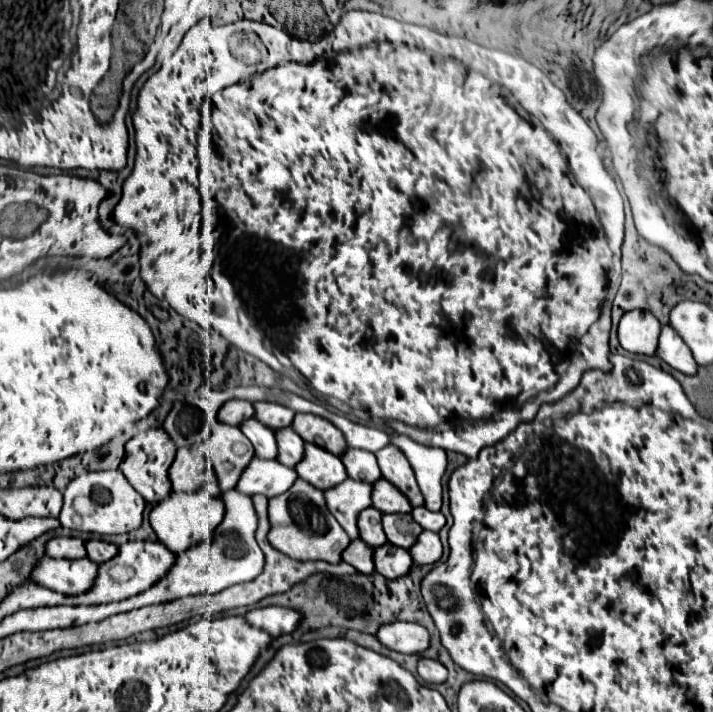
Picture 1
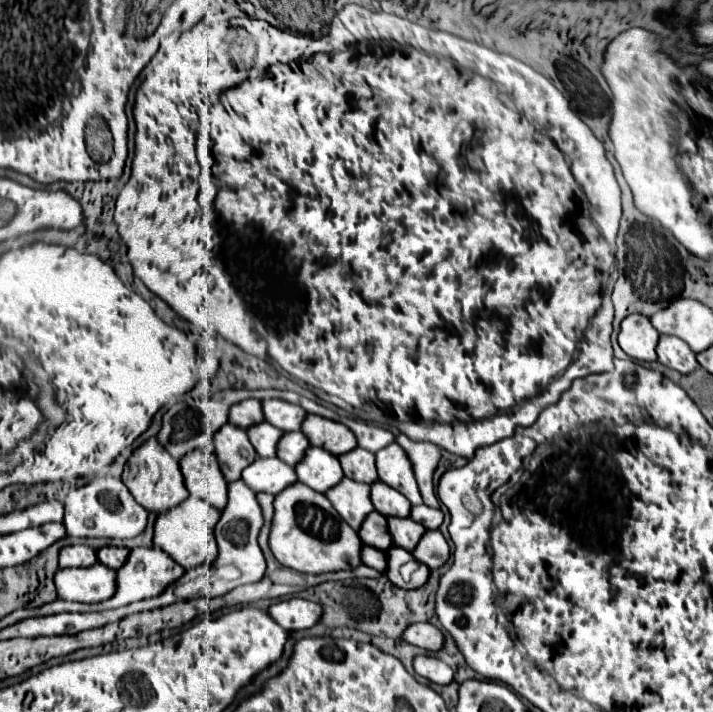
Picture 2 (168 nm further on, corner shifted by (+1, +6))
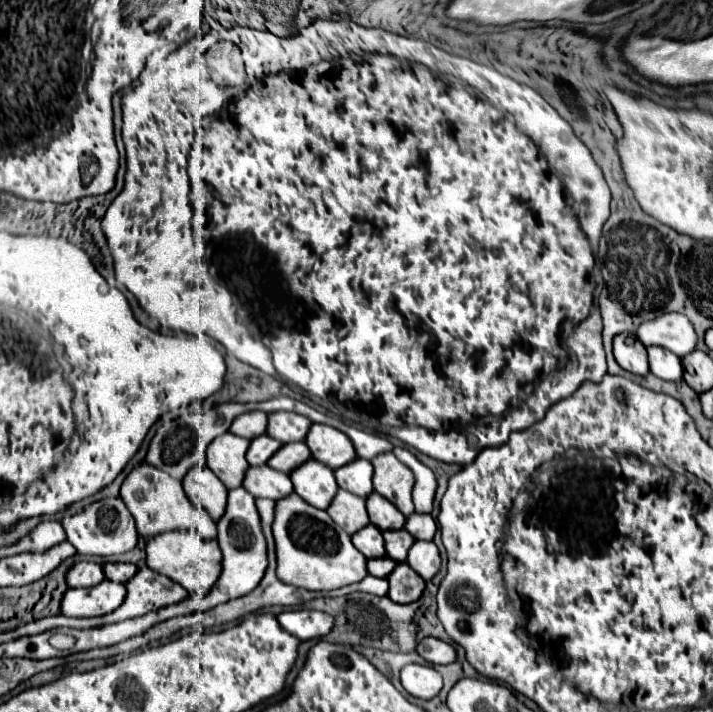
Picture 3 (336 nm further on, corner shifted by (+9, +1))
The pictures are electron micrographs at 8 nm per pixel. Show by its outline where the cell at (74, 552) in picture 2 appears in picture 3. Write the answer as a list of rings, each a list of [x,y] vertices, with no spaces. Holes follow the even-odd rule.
[[[78,561],[66,573],[66,583],[70,587],[92,587],[104,581],[104,571],[98,563],[92,561]]]

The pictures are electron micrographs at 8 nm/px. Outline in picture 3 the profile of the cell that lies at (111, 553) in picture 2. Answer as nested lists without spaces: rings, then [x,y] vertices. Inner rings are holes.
[[[106,563],[102,565],[106,579],[116,581],[116,583],[126,583],[134,573],[136,573],[136,565],[132,563]]]

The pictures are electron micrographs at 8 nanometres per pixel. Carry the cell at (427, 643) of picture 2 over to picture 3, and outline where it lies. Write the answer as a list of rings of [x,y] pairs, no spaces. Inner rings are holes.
[[[428,637],[428,639],[422,639],[418,645],[416,645],[416,653],[422,655],[428,663],[434,663],[434,665],[444,665],[444,663],[452,663],[456,659],[456,651],[450,643],[442,641],[442,639],[436,639],[436,637]]]

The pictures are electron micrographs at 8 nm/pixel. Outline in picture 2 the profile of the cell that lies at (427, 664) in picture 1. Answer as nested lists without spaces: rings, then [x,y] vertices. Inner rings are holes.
[[[416,656],[414,658],[414,672],[418,676],[426,678],[428,682],[440,684],[440,686],[450,684],[452,678],[454,678],[452,668],[448,664],[444,664],[444,662],[440,662],[434,656]]]

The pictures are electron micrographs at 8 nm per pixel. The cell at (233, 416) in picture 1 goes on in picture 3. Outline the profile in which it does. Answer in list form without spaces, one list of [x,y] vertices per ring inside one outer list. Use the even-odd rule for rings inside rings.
[[[250,411],[250,413],[242,413],[232,421],[230,431],[234,435],[246,437],[246,439],[254,439],[262,433],[266,433],[266,419],[268,415],[262,411]]]

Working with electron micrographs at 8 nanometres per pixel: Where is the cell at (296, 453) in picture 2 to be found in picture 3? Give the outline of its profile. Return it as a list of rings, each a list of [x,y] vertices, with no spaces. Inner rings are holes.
[[[298,441],[298,443],[286,443],[282,445],[268,461],[268,465],[276,471],[282,471],[282,473],[290,473],[294,471],[300,463],[308,461],[310,459],[310,449],[306,447],[304,441]]]

